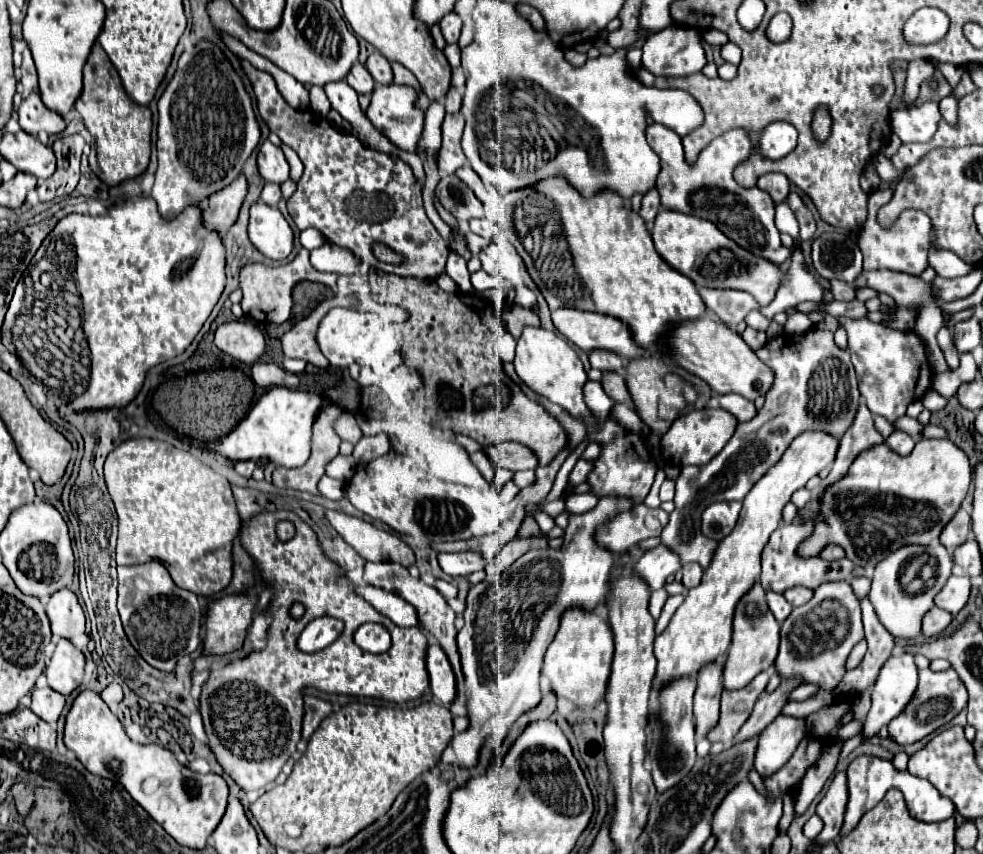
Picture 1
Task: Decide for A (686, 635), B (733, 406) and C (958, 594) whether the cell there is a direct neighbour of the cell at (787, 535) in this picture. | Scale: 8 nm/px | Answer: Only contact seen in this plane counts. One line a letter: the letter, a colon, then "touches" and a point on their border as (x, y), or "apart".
A: touches (763, 551)
B: apart
C: apart

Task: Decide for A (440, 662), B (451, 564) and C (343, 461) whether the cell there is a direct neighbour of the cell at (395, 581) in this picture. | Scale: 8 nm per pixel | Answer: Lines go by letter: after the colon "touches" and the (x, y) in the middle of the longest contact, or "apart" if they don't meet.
A: touches (445, 652)
B: apart
C: apart

